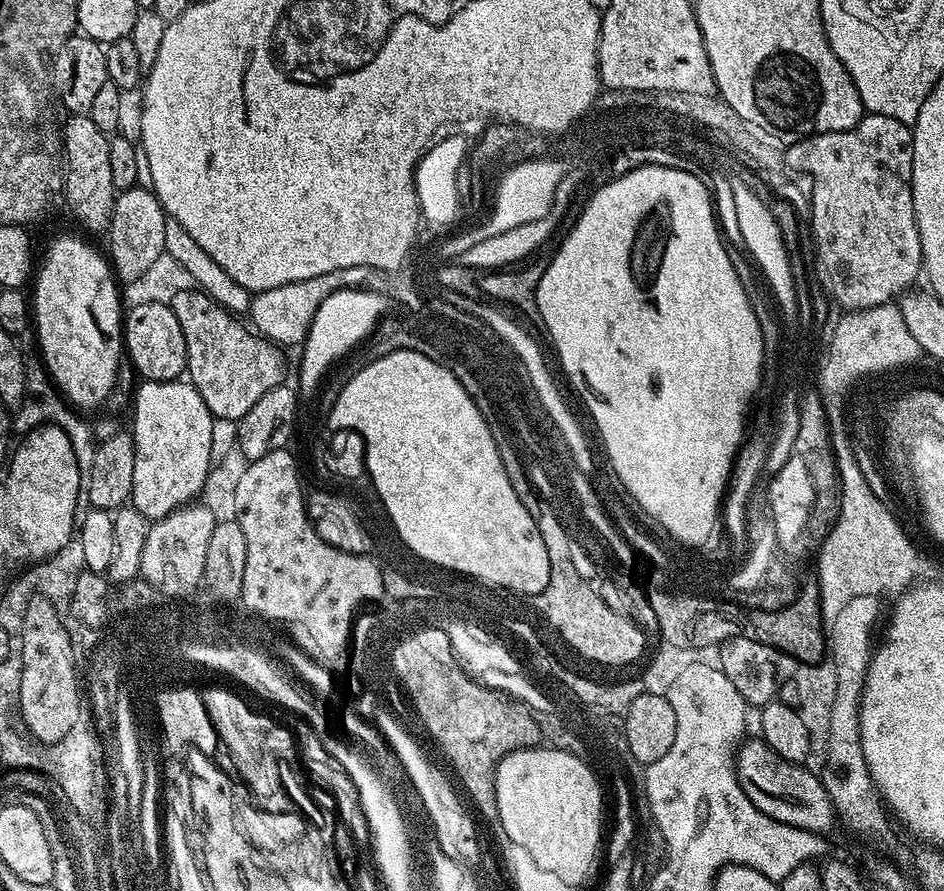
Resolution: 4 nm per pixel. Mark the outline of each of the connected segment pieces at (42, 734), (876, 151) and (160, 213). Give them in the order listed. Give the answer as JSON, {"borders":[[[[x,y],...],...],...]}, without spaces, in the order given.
{"borders":[[[[32,600],[24,621],[24,679],[18,695],[18,716],[24,719],[30,735],[41,744],[58,743],[76,720],[75,680],[72,680],[68,642],[48,602]]],[[[865,114],[854,128],[841,132],[817,132],[815,136],[805,136],[803,140],[794,140],[787,145],[785,162],[794,173],[805,172],[812,179],[812,236],[816,239],[816,252],[820,262],[820,280],[826,291],[832,295],[836,304],[841,304],[848,312],[861,312],[879,304],[895,301],[901,294],[909,291],[916,279],[921,279],[924,255],[922,242],[918,234],[918,222],[914,214],[914,198],[912,197],[912,129],[907,124],[894,118]]],[[[151,188],[123,189],[114,202],[114,210],[110,218],[110,226],[106,233],[108,239],[107,255],[115,275],[121,281],[142,278],[158,257],[165,253],[165,233],[168,216]]]]}

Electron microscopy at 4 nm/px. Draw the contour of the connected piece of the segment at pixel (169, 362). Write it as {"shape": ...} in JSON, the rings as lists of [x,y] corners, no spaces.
{"shape":[[[151,302],[127,309],[122,320],[122,344],[132,367],[144,380],[178,380],[185,375],[186,338],[182,338],[182,326],[178,326],[178,318],[167,304]]]}

